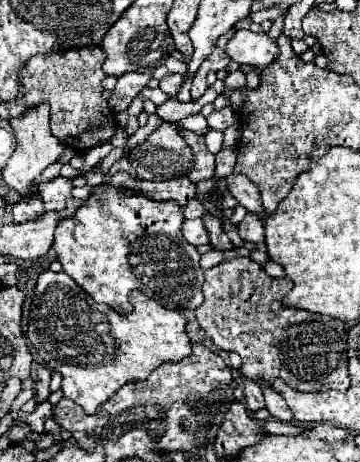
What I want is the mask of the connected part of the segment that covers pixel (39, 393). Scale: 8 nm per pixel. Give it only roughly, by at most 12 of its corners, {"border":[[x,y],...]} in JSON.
{"border":[[38,365],[34,399],[42,403],[50,395],[50,371]]}

